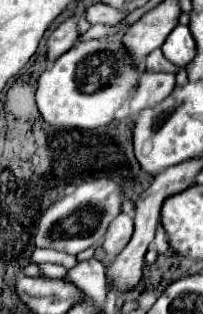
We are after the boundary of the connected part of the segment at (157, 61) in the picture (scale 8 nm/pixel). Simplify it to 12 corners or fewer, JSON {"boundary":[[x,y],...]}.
{"boundary":[[160,50],[146,56],[146,70],[178,72]]}

